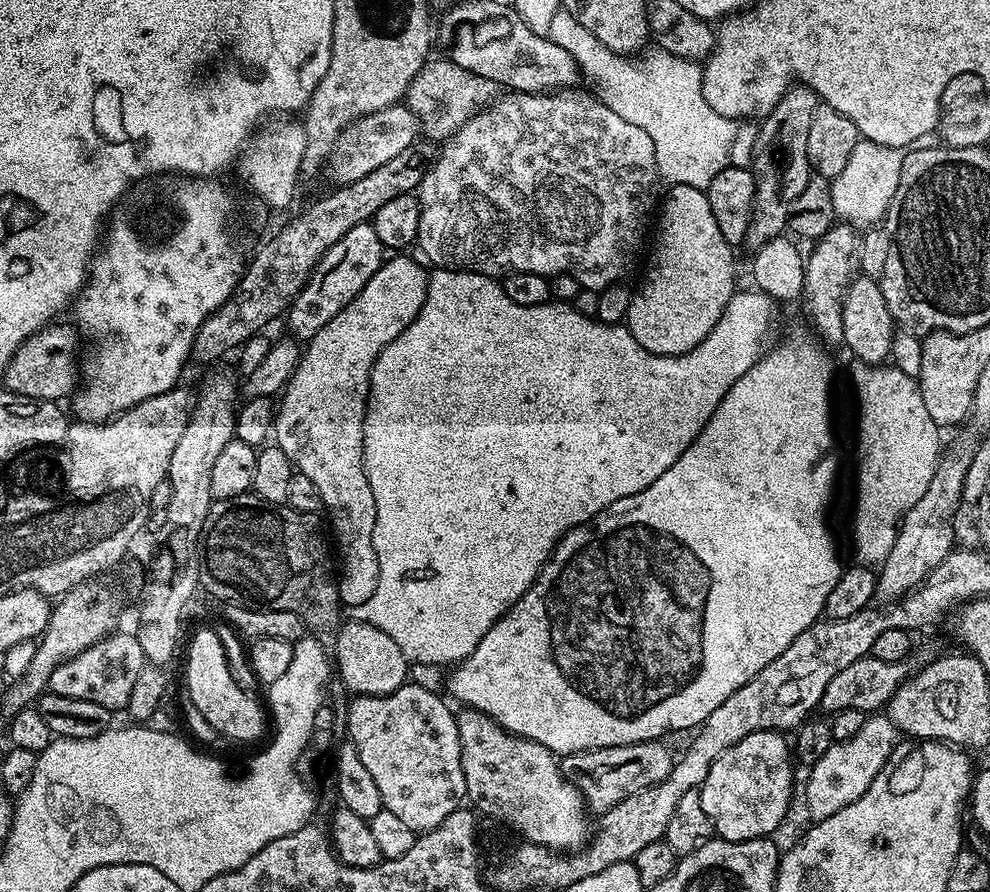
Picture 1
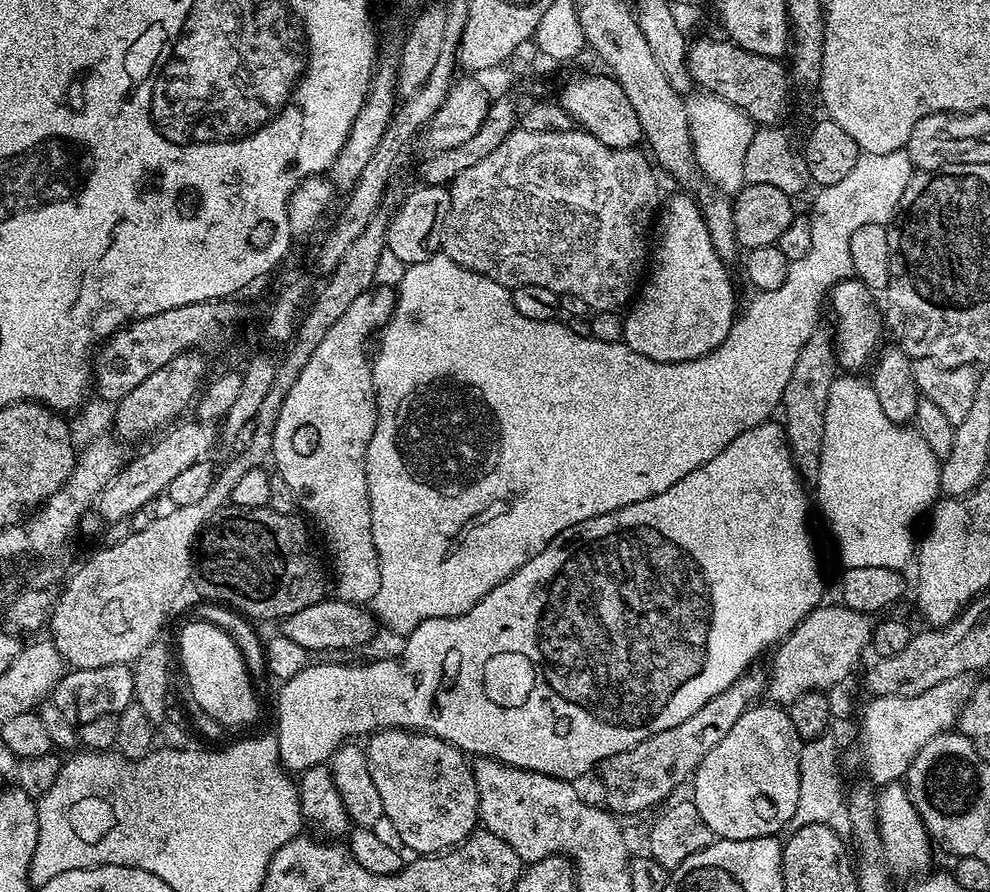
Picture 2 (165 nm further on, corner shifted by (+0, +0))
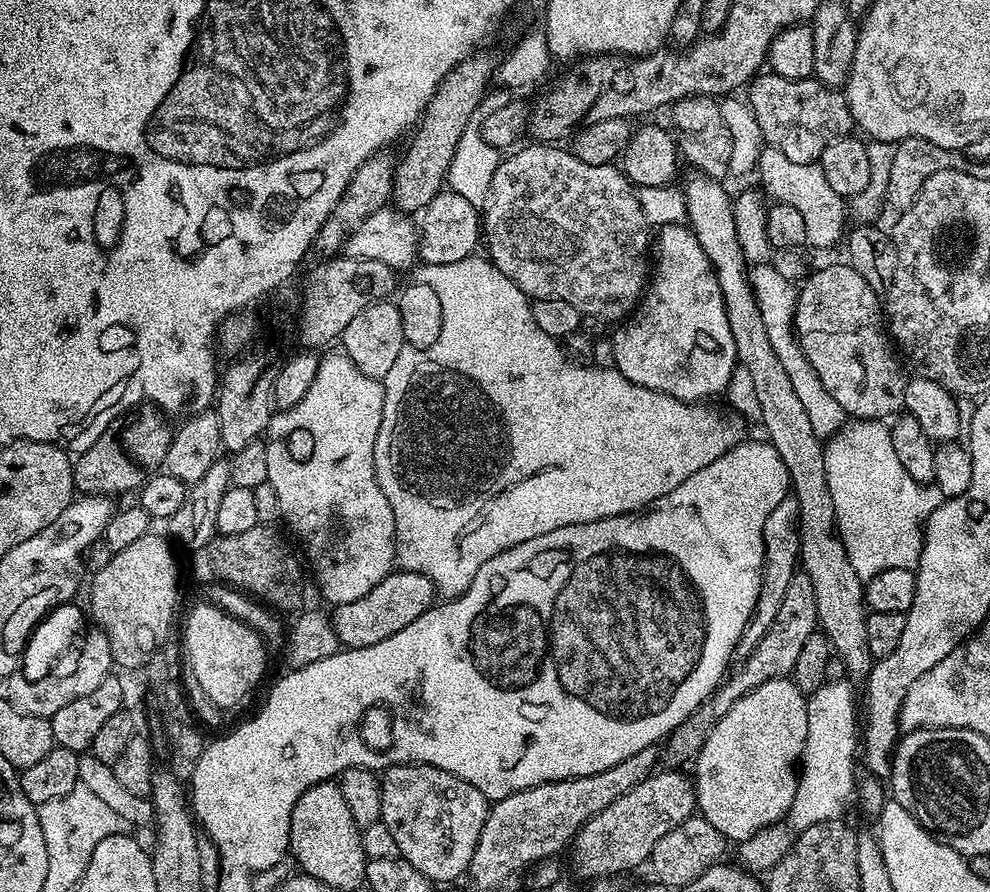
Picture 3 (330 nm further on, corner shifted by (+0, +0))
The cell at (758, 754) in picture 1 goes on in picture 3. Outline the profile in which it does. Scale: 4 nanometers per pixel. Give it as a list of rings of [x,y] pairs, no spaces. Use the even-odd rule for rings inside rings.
[[[790,678],[762,682],[750,694],[738,698],[710,730],[696,755],[694,787],[699,815],[721,832],[725,841],[739,842],[758,834],[758,830],[781,823],[794,802],[798,765],[807,736],[807,699]]]

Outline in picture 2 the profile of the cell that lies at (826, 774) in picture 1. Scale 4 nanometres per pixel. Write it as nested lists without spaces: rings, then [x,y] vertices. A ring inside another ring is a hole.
[[[968,676],[950,678],[922,690],[913,696],[873,696],[867,702],[864,718],[860,722],[860,756],[864,759],[864,772],[876,786],[895,784],[907,777],[910,762],[938,734],[949,731],[959,721],[974,684]]]

